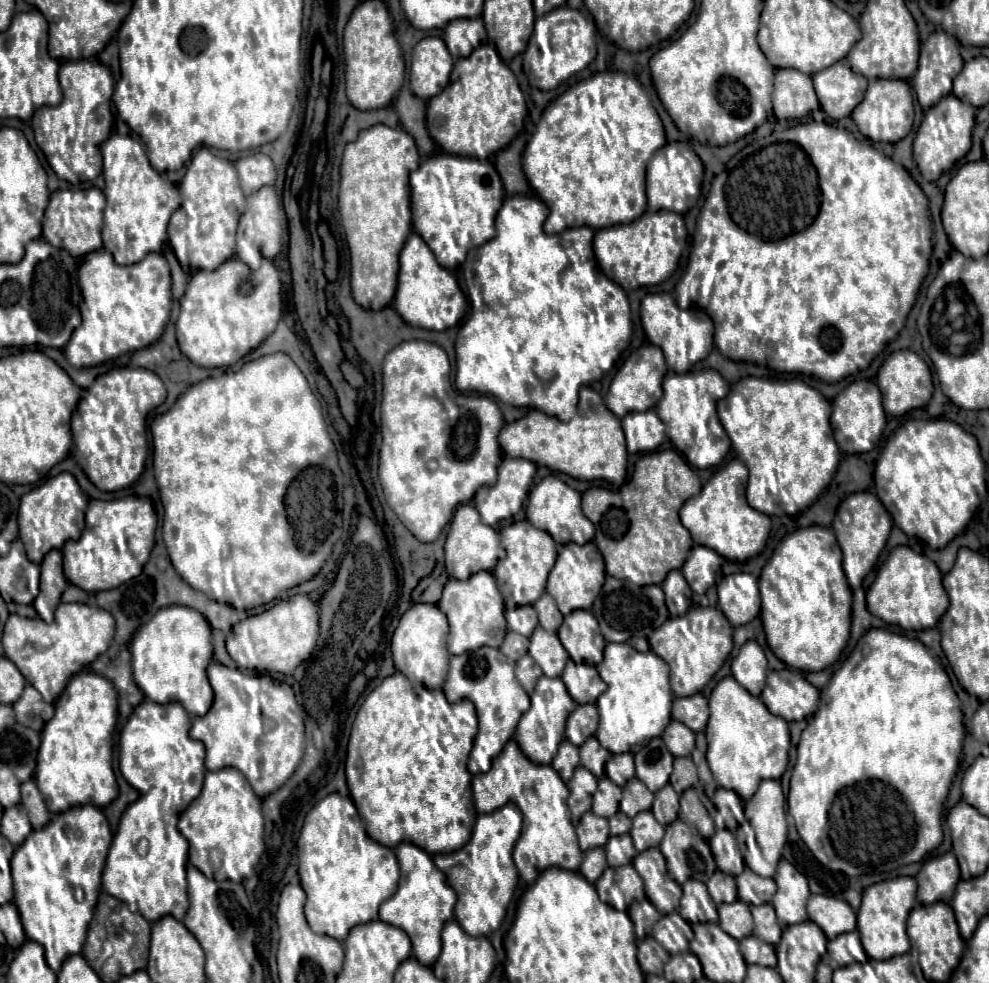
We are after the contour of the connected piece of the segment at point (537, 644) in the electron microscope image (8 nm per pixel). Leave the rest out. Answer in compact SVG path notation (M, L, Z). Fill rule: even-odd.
M537 627L531 635L529 655L535 659L535 663L543 669L547 677L561 677L569 659L559 637L555 633L545 631L543 627Z

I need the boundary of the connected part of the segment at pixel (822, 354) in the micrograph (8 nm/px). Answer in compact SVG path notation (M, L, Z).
M821 108L812 111L799 119L797 127L792 126L785 131L775 131L769 137L753 141L751 145L741 149L727 163L725 171L713 179L713 185L709 189L705 205L697 219L689 263L687 263L679 285L675 287L675 299L681 309L701 307L713 319L715 345L723 357L733 359L733 361L749 361L749 363L765 365L775 371L803 373L803 375L823 379L827 383L837 383L843 377L849 377L857 371L867 369L869 363L875 359L875 355L889 341L893 341L899 335L901 327L905 325L905 319L915 303L917 291L929 269L929 257L931 257L931 247L933 247L929 201L903 165L895 163L885 153L877 151L870 142L864 141L866 137L859 132L852 118L847 117L846 119L848 122L850 120L850 124L845 122L848 126L845 128L852 133L841 127L835 127L837 123L829 118Z

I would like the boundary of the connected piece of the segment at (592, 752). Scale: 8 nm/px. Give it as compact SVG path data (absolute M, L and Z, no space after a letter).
M589 737L579 747L579 755L581 755L581 765L585 769L589 769L595 777L601 779L605 775L605 761L611 757L611 753L607 749L603 749L595 737Z

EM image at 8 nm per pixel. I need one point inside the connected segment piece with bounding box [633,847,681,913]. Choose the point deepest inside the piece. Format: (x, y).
(664, 893)

